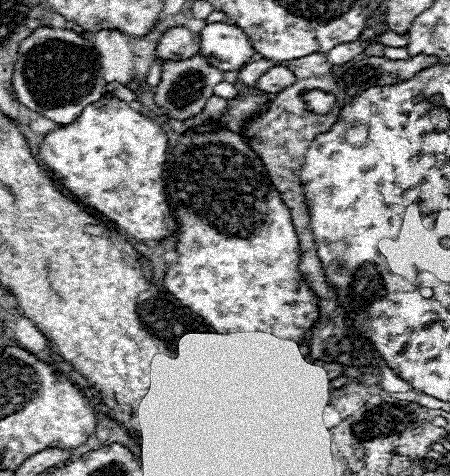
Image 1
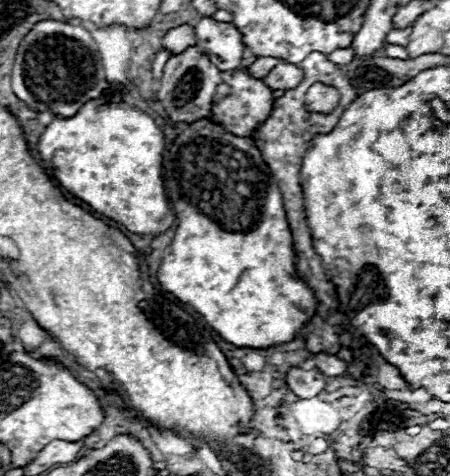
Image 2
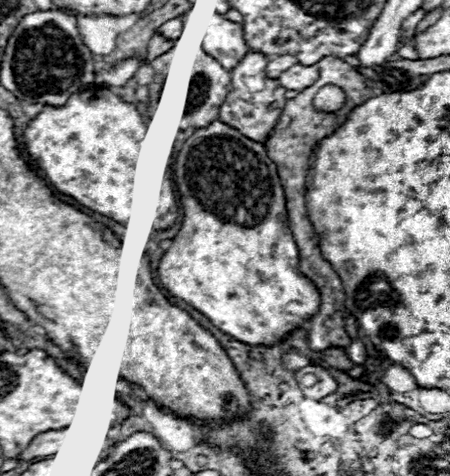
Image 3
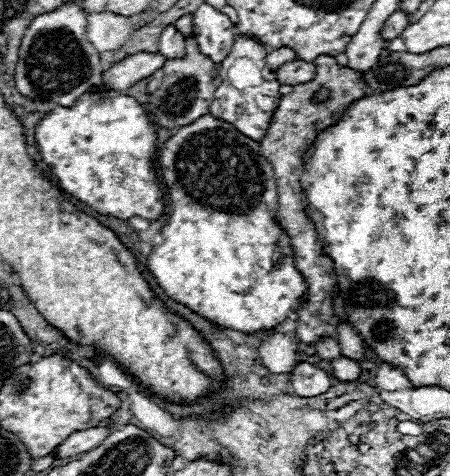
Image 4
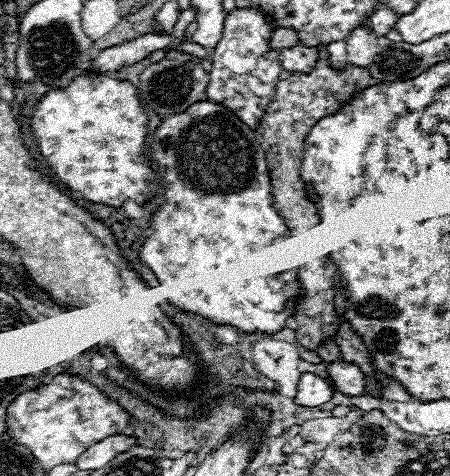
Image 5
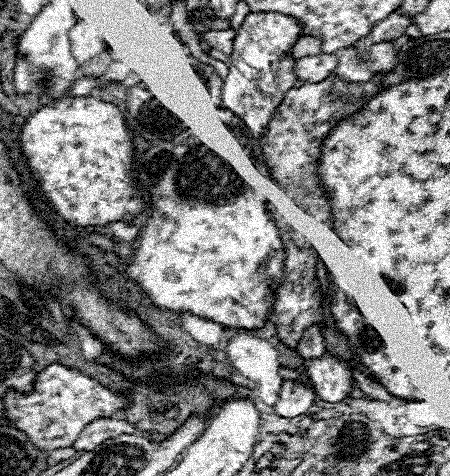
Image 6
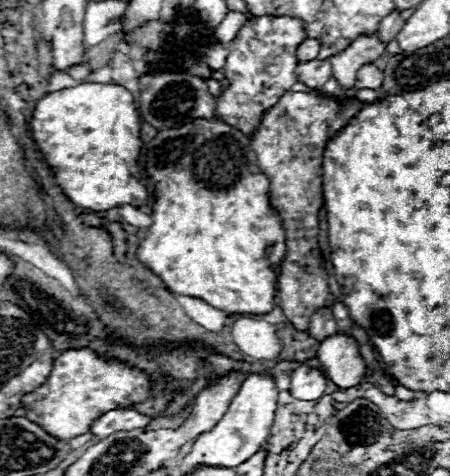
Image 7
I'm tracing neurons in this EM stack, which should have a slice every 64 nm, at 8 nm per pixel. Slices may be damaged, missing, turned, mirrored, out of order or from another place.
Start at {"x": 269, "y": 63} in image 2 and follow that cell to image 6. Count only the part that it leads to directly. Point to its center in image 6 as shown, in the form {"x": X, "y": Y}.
{"x": 305, "y": 47}

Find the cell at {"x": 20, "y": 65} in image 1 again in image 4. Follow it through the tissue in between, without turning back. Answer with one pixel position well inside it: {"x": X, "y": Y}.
{"x": 57, "y": 63}

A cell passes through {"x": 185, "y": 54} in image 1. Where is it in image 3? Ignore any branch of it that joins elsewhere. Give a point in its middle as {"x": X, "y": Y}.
{"x": 173, "y": 29}

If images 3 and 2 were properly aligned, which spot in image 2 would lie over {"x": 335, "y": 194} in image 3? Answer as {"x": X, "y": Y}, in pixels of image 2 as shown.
{"x": 330, "y": 192}

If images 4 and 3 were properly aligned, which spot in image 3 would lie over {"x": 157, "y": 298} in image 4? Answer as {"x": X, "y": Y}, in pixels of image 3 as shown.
{"x": 161, "y": 299}

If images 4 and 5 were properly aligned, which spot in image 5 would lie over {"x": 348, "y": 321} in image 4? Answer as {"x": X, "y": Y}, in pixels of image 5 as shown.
{"x": 351, "y": 332}

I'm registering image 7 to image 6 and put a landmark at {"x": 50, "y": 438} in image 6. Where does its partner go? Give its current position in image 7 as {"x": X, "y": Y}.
{"x": 55, "y": 433}

